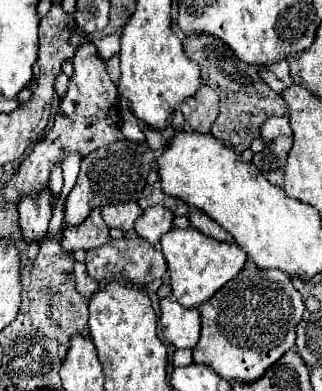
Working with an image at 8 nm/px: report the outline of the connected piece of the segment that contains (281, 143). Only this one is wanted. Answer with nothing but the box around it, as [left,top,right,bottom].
[253,136,291,186]

